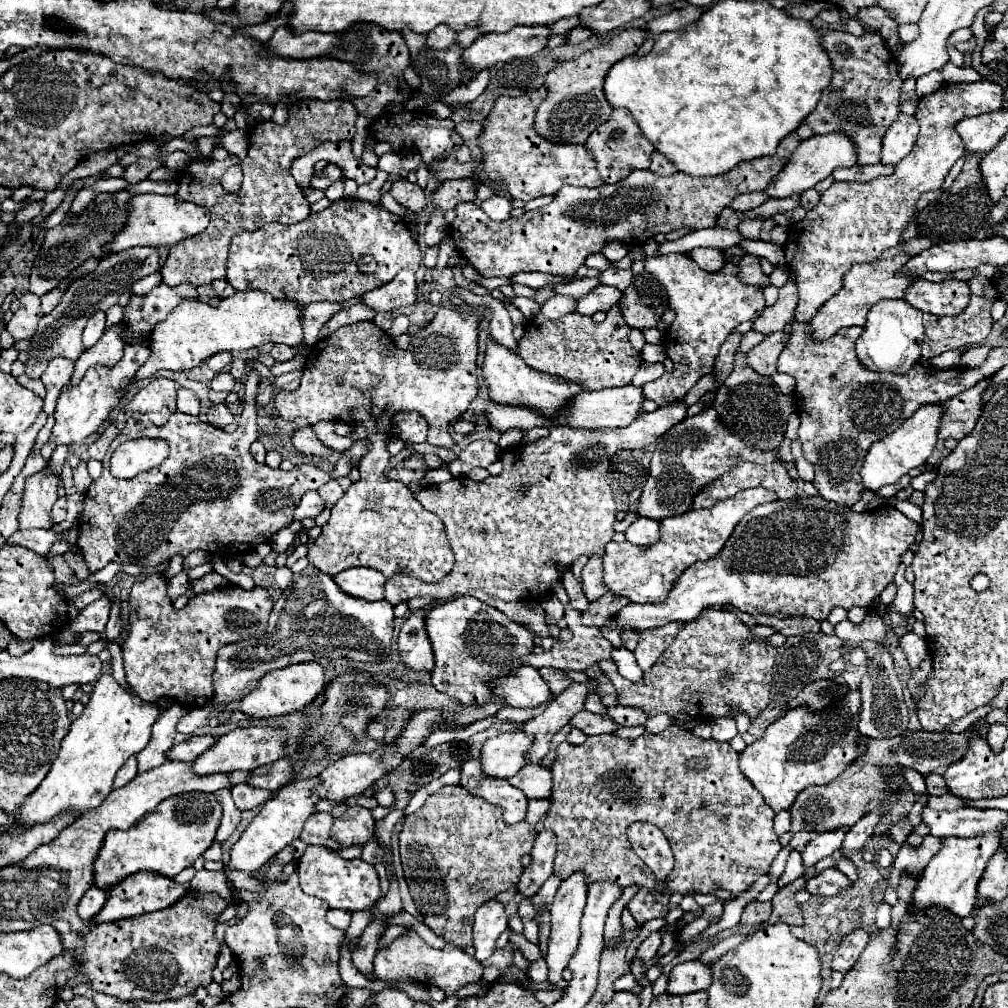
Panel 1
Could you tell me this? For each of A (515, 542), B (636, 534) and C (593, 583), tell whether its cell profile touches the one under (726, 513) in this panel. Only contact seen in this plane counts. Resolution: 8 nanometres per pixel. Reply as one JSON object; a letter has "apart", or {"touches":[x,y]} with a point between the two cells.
{"A":{"touches":[605,546]},"B":{"touches":[647,545]},"C":{"touches":[602,575]}}

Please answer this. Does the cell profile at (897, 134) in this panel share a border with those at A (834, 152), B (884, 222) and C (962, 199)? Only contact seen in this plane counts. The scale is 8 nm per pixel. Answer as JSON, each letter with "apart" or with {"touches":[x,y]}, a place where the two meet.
{"A":"apart","B":{"touches":[915,140]},"C":"apart"}

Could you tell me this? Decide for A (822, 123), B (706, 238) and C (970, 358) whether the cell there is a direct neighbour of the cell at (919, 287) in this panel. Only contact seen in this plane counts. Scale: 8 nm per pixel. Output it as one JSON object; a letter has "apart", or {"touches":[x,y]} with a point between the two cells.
{"A":"apart","B":"apart","C":"apart"}

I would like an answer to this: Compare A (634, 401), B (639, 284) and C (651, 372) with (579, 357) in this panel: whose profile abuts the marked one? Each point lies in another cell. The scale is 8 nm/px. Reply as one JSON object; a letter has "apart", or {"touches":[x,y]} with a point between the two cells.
{"A":{"touches":[606,387]},"B":{"touches":[623,317]},"C":{"touches":[636,371]}}

